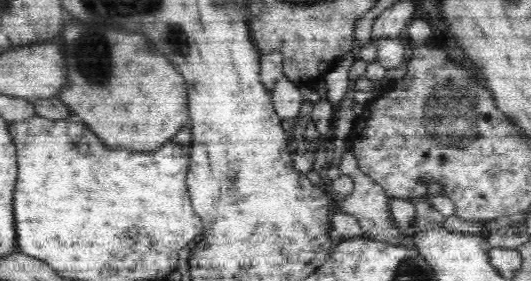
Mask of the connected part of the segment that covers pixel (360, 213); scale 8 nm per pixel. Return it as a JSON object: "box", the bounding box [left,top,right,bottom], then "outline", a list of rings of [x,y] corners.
{"box":[333,143,403,244],"outline":[[[351,143],[348,151],[345,150],[342,155],[340,169],[342,174],[346,174],[354,180],[354,189],[350,195],[334,200],[333,211],[347,213],[356,217],[361,227],[362,237],[399,244],[400,239],[403,238],[403,232],[400,232],[400,228],[396,227],[394,220],[390,220],[388,204],[391,200],[384,189],[382,189],[382,186],[379,186],[373,179],[370,179],[368,175],[359,169],[356,156],[352,153]]]}

